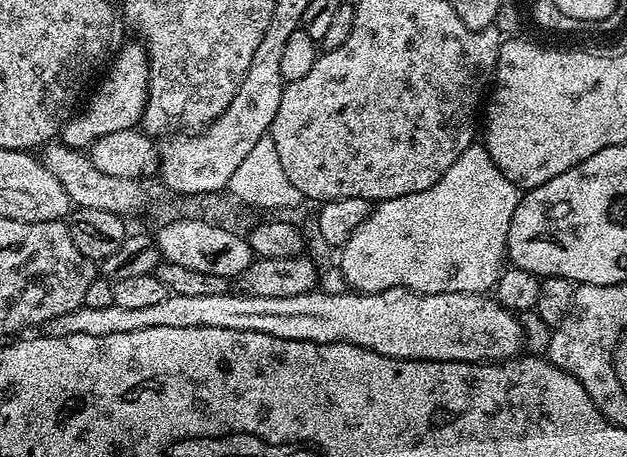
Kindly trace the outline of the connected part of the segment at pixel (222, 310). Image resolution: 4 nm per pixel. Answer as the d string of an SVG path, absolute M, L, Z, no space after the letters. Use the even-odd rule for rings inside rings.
M389 286L378 294L357 292L327 292L315 288L296 296L256 296L245 292L231 292L216 296L176 296L169 294L156 304L144 308L120 308L113 304L90 306L83 304L62 316L41 323L45 337L112 336L116 332L136 332L140 328L236 328L236 332L264 332L284 340L301 342L347 342L368 348L380 356L420 360L421 362L484 362L493 364L507 361L524 346L522 323L511 311L505 310L493 297L486 294L417 294L407 286Z

